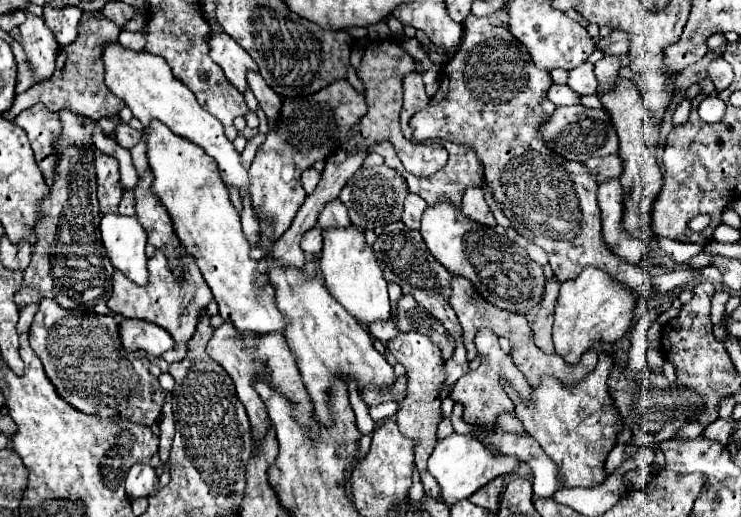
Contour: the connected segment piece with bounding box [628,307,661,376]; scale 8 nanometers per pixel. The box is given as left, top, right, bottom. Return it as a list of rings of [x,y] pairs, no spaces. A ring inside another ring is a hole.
[[[659,308],[650,309],[639,318],[631,329],[631,340],[628,350],[628,368],[631,376],[639,375],[639,371],[647,364],[646,351],[650,346],[647,340],[647,331],[660,314]]]

